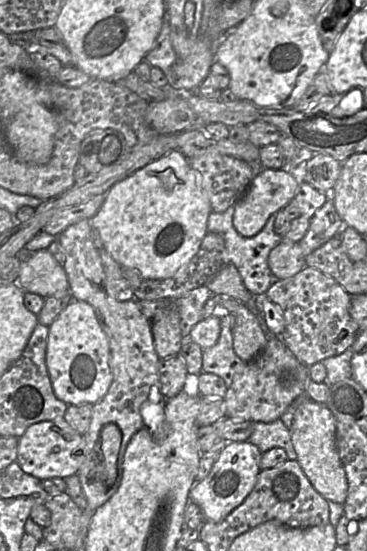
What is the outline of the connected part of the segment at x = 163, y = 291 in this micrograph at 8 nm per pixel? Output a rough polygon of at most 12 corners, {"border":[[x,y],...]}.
{"border":[[207,232],[197,253],[165,279],[122,267],[134,300],[170,301],[223,266],[224,238]]}

